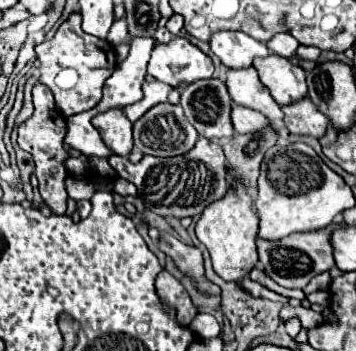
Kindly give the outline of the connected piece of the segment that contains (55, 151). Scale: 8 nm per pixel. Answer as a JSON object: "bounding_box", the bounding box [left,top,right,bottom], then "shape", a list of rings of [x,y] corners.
{"bounding_box":[19,84,67,214],"shape":[[[43,84],[33,86],[33,104],[35,112],[33,116],[19,126],[19,146],[27,150],[35,158],[35,176],[39,180],[39,192],[45,204],[55,212],[55,214],[65,214],[67,210],[67,192],[63,180],[67,178],[67,170],[63,166],[63,160],[67,158],[67,152],[63,150],[63,132],[65,132],[65,118],[55,112],[55,102],[51,100],[51,92],[43,88]]]}

